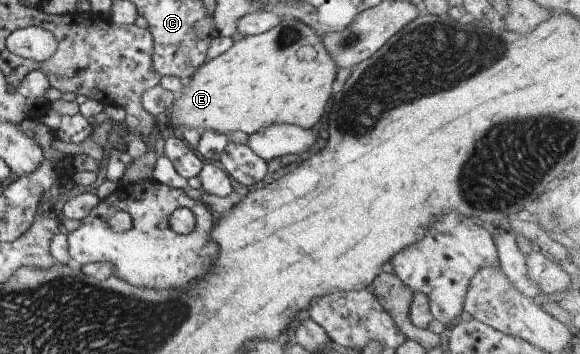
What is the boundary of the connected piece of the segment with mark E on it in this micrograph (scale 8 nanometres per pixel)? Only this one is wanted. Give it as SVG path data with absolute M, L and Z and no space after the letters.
M285 17L277 26L258 35L247 35L234 43L228 51L208 63L203 63L184 81L168 113L161 118L161 125L173 127L178 134L179 127L217 131L230 137L233 131L251 135L272 123L291 123L305 129L321 123L325 107L331 99L333 82L338 73L337 63L327 53L321 36L313 29L293 17Z

